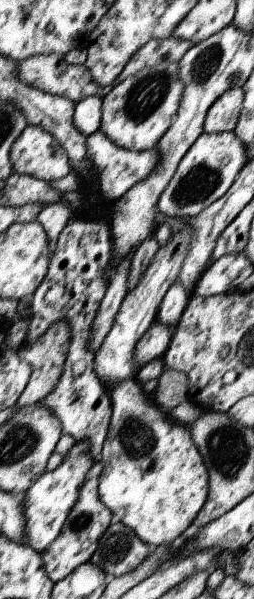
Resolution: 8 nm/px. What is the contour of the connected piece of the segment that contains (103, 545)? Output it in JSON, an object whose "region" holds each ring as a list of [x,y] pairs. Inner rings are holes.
{"region":[[[112,520],[88,562],[114,578],[134,571],[148,556],[148,544],[140,541],[130,528]]]}

